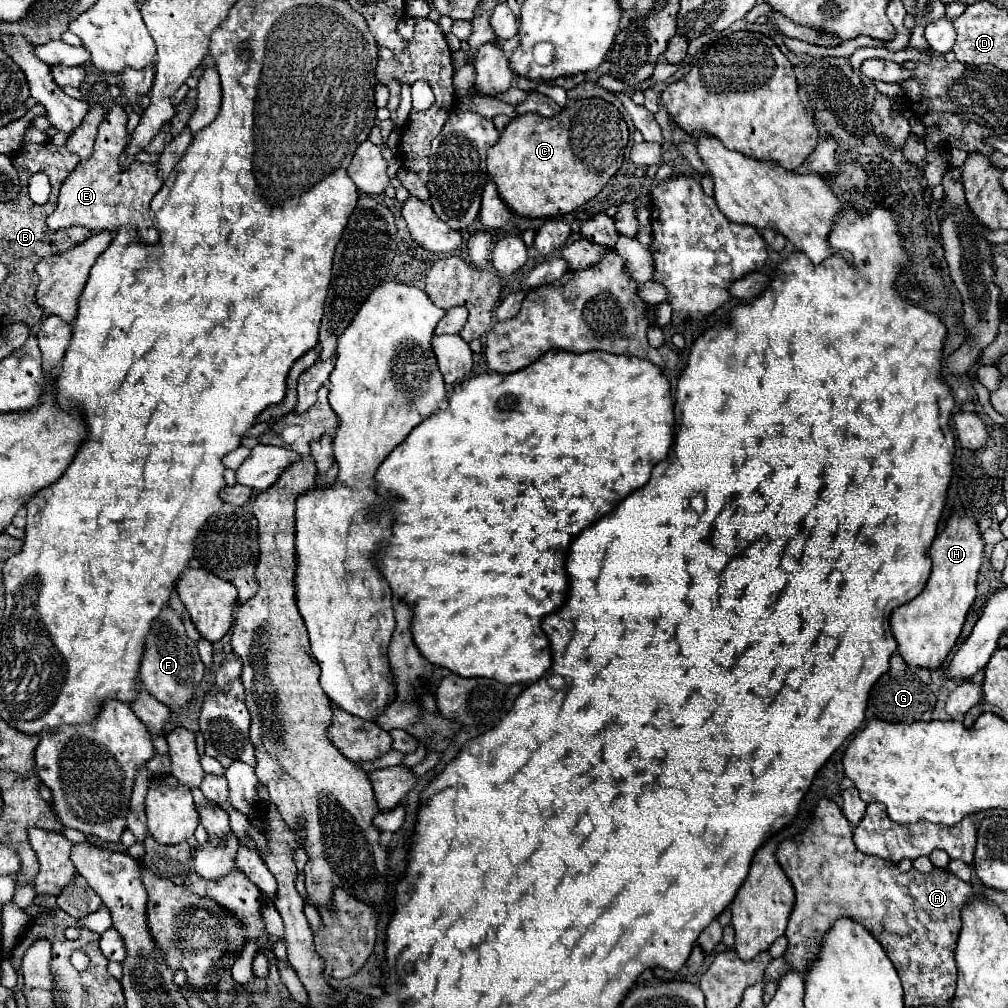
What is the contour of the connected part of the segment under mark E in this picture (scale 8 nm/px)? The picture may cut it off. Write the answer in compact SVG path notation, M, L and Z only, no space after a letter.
M114 105L106 119L98 127L94 151L90 159L78 163L78 167L64 179L60 195L58 195L58 207L52 215L48 215L48 227L52 231L58 231L62 227L70 225L82 225L90 229L92 233L102 231L114 231L126 225L132 225L138 233L138 239L144 245L154 245L158 241L158 231L150 221L150 201L162 187L162 181L154 173L154 165L134 161L126 171L120 171L118 157L126 149L126 121L128 115L120 105Z

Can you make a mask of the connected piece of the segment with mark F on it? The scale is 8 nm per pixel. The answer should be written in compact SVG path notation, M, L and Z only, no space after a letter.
M166 607L160 613L160 617L154 619L152 631L146 637L146 651L140 665L140 681L144 683L146 691L150 691L152 697L168 705L172 711L178 711L190 705L202 677L204 677L204 663L200 661L196 643L188 639L182 619L170 607Z

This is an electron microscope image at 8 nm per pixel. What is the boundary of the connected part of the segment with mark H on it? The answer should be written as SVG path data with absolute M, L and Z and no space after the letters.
M968 513L952 515L932 547L932 573L924 591L910 603L892 611L890 629L898 641L898 653L908 667L922 667L928 671L940 669L952 647L956 645L966 613L976 599L976 575L982 563L984 543L980 539L976 521Z

